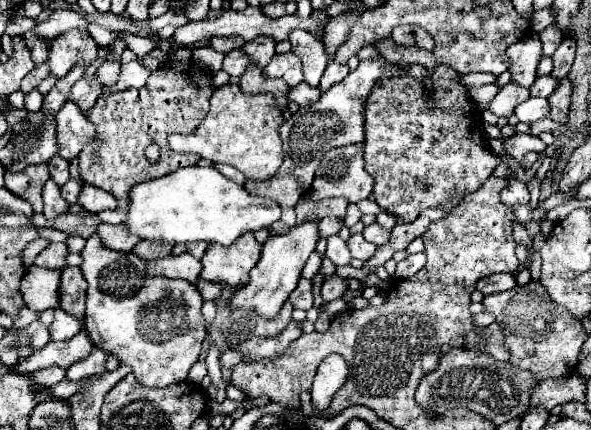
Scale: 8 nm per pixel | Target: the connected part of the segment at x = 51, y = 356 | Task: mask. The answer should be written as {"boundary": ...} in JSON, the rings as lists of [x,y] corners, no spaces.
{"boundary":[[[81,330],[70,341],[50,341],[38,349],[30,361],[20,361],[20,371],[36,371],[40,367],[70,367],[86,358],[95,348],[88,334]]]}

